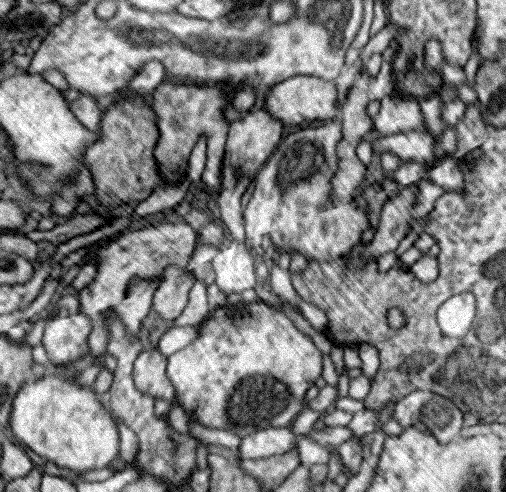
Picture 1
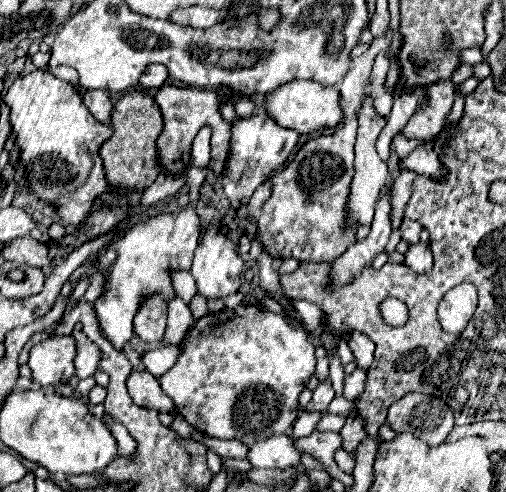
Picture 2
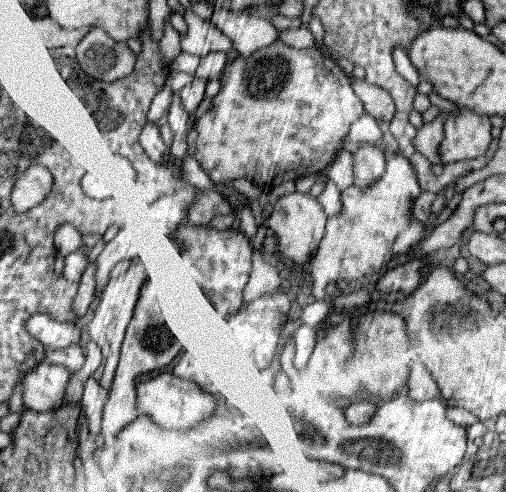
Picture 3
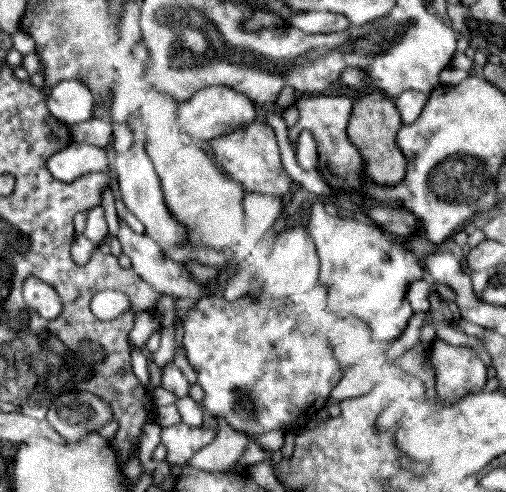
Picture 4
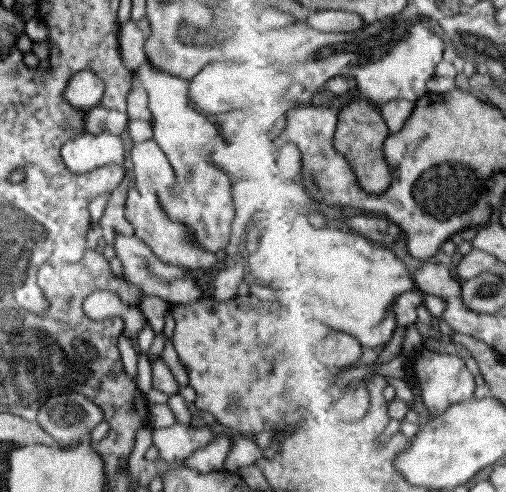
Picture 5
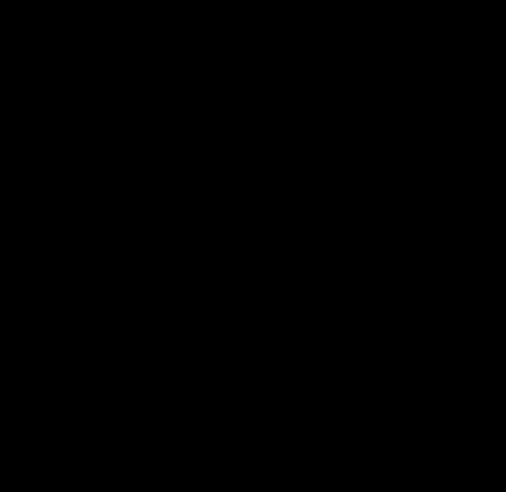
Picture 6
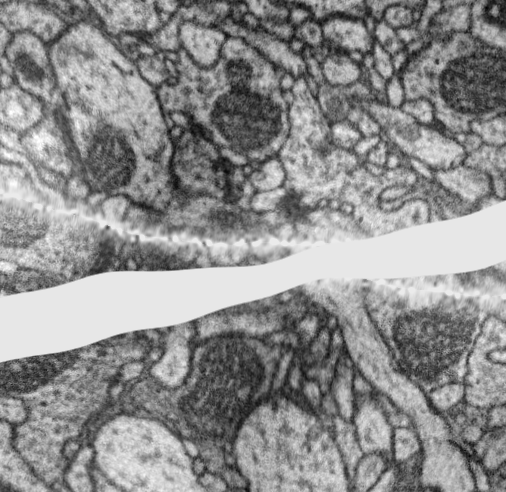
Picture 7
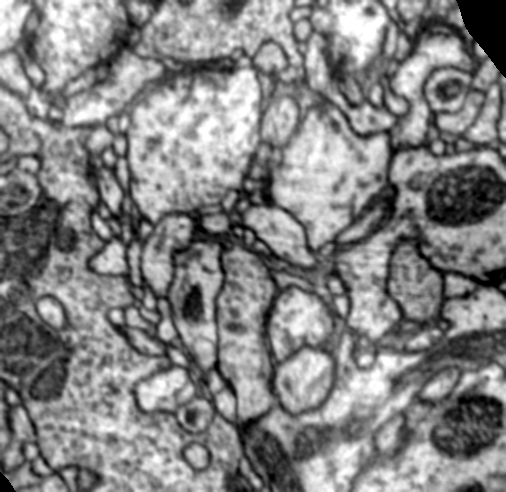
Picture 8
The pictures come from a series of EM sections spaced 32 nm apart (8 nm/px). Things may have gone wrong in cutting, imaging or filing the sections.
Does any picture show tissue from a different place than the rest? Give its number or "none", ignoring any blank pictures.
7

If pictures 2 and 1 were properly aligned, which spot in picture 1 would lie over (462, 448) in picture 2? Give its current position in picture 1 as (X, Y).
(472, 449)

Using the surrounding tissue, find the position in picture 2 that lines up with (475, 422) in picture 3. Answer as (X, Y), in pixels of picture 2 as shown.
(46, 66)

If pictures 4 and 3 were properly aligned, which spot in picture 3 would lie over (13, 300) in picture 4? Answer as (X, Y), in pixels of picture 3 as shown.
(2, 185)

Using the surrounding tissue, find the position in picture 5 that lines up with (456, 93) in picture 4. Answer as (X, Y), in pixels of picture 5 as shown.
(442, 104)

